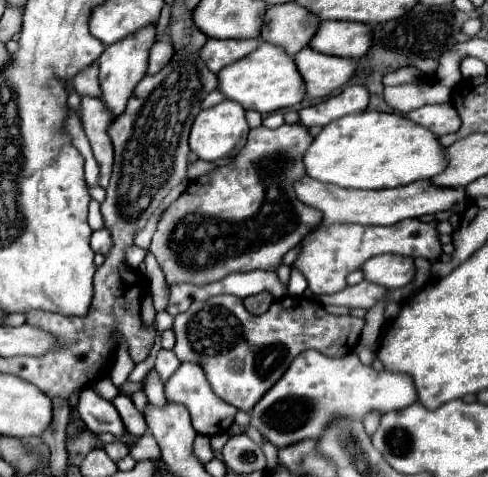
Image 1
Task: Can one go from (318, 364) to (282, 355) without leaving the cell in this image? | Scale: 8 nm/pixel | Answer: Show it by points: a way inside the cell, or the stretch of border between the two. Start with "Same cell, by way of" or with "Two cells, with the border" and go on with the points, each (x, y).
Two cells, with the border (283, 376), (289, 365), (293, 362), (293, 359), (297, 355), (302, 354), (303, 351), (317, 350), (323, 355), (337, 358)

